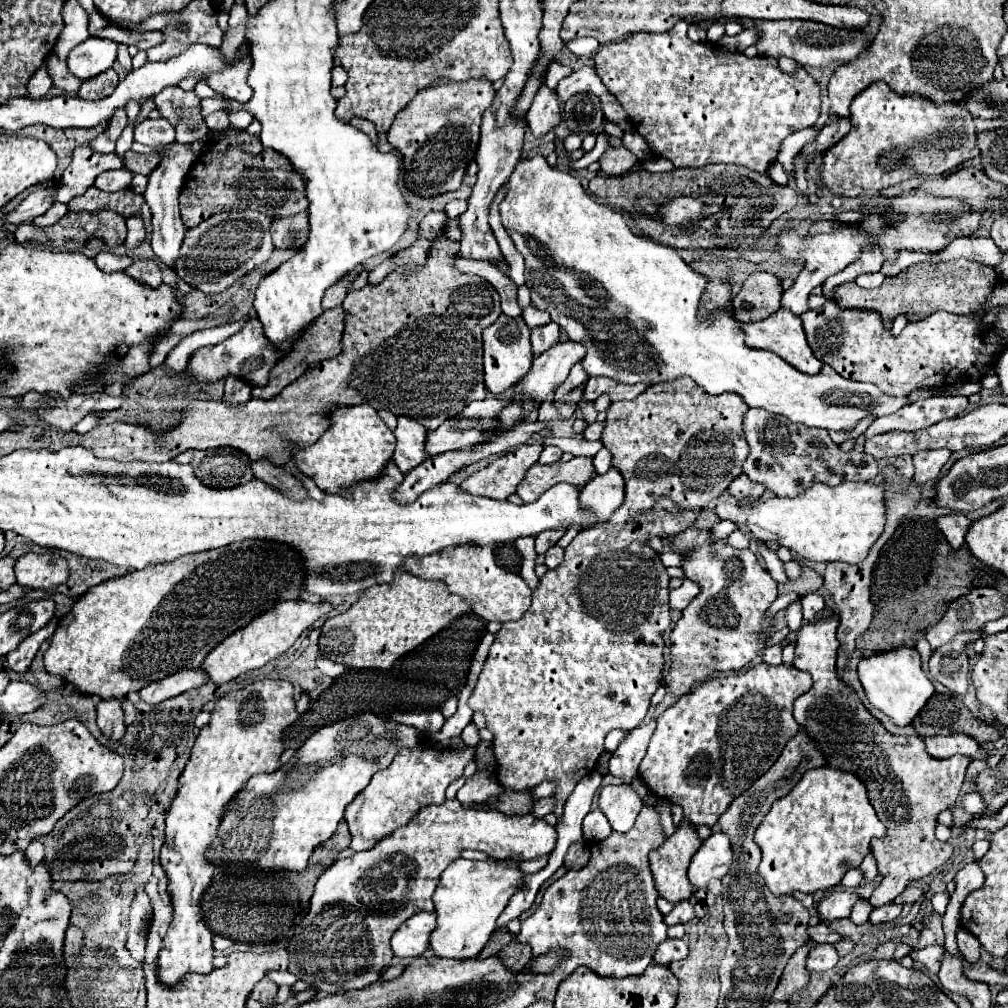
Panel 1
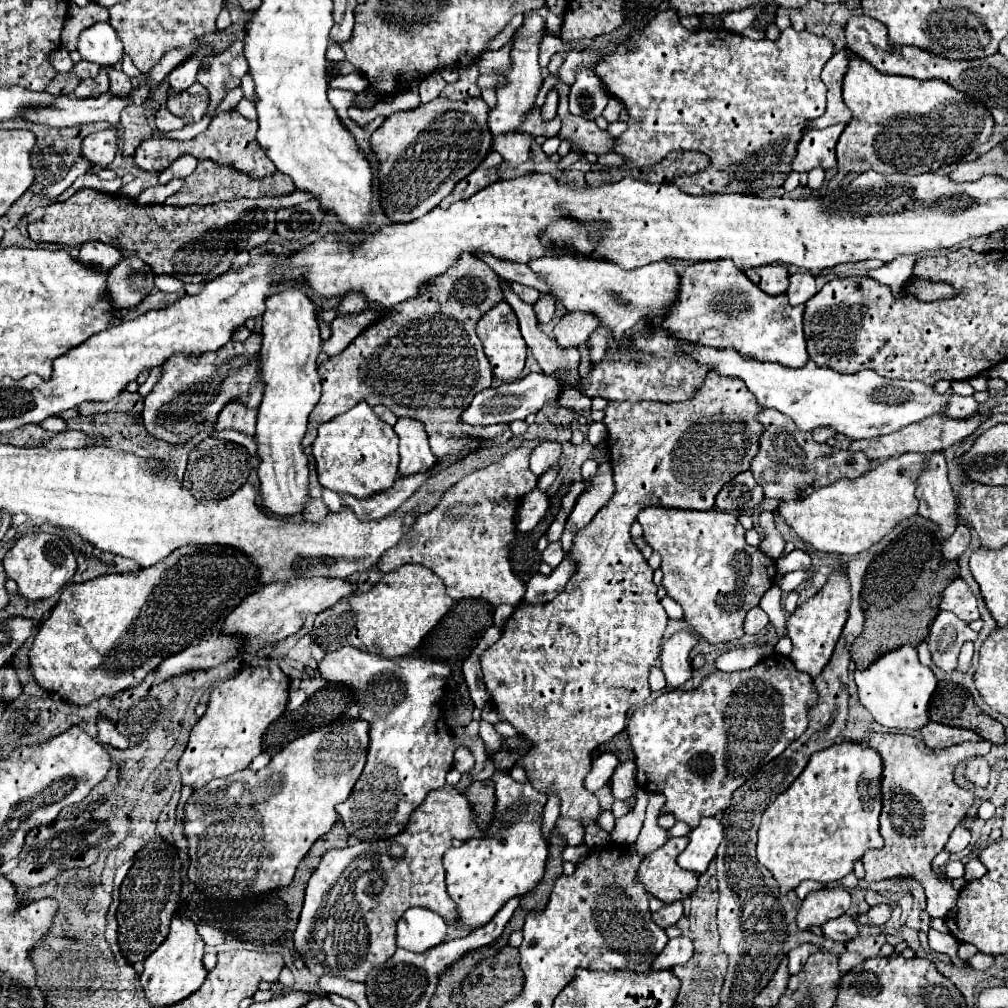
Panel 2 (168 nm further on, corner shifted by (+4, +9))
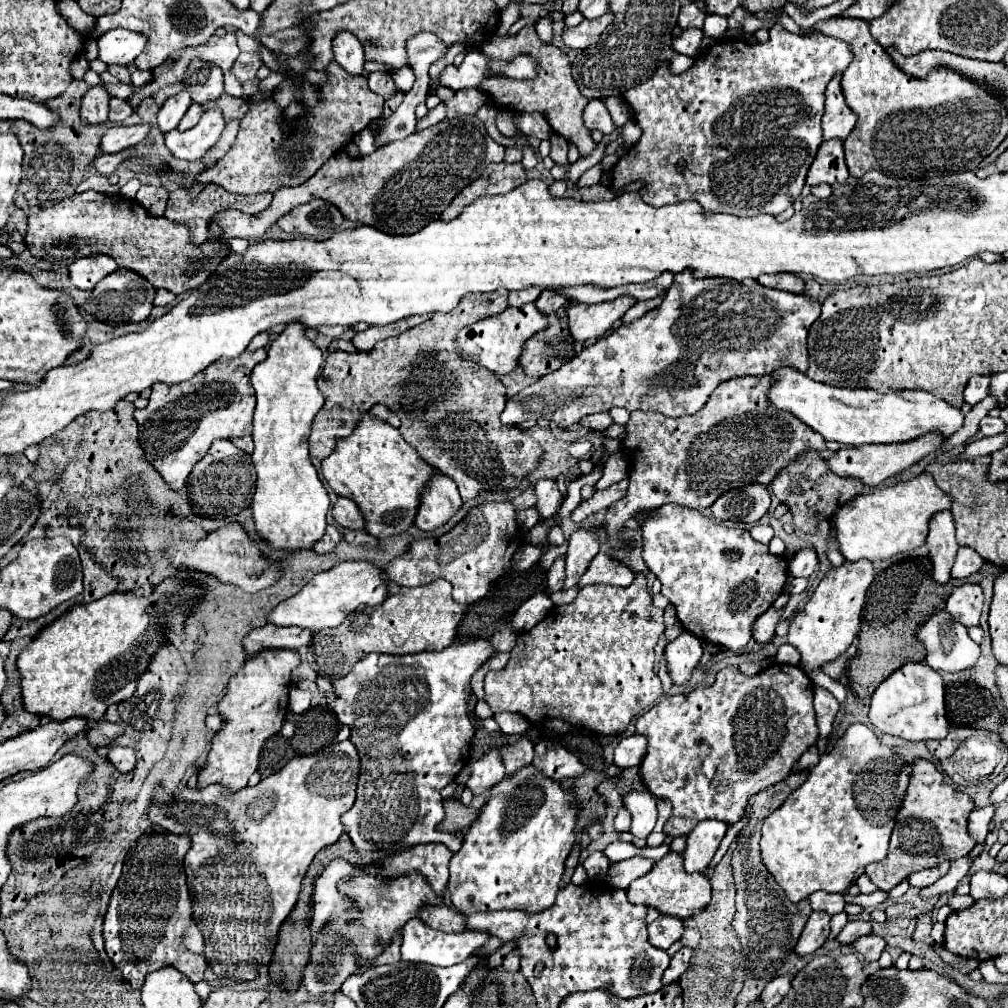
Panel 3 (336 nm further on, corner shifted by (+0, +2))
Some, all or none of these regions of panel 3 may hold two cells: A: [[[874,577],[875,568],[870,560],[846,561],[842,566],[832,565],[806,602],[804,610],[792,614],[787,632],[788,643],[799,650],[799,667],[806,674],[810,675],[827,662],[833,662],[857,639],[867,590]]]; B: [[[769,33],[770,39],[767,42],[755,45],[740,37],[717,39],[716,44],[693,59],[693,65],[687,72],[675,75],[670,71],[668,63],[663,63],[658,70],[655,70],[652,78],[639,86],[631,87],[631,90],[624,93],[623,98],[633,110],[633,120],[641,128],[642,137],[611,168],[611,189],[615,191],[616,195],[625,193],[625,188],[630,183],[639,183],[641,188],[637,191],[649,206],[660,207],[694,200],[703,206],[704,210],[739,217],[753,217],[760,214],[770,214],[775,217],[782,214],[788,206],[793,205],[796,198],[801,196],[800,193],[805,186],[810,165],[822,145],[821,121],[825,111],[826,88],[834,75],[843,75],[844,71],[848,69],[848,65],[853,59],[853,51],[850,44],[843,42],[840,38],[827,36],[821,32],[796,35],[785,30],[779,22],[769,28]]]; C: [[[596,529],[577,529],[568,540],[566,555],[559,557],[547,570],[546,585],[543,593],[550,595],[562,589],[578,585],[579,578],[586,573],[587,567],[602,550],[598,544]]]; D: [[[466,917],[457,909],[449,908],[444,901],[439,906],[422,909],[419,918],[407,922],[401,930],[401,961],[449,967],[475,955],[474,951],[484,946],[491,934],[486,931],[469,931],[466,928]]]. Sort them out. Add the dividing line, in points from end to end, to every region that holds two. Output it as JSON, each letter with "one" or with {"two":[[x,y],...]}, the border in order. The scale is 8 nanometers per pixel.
{"A":"one","B":"one","C":{"two":[[564,556],[564,572],[562,587]]},"D":{"two":[[419,917],[434,929],[441,931],[468,930]]}}

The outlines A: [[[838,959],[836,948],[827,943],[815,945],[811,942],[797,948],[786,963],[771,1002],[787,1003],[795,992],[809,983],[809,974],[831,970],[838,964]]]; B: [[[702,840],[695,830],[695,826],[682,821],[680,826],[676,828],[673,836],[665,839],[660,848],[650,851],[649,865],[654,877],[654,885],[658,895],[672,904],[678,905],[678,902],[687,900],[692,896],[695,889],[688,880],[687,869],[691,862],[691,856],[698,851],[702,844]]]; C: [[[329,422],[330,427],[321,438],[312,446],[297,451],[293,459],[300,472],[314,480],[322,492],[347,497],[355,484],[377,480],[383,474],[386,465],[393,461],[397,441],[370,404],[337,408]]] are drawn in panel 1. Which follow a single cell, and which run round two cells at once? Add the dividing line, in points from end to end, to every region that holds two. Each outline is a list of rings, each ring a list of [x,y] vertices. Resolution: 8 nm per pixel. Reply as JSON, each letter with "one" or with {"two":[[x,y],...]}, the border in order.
{"A":{"two":[[814,944],[805,957],[804,965],[809,973]]},"B":"one","C":"one"}

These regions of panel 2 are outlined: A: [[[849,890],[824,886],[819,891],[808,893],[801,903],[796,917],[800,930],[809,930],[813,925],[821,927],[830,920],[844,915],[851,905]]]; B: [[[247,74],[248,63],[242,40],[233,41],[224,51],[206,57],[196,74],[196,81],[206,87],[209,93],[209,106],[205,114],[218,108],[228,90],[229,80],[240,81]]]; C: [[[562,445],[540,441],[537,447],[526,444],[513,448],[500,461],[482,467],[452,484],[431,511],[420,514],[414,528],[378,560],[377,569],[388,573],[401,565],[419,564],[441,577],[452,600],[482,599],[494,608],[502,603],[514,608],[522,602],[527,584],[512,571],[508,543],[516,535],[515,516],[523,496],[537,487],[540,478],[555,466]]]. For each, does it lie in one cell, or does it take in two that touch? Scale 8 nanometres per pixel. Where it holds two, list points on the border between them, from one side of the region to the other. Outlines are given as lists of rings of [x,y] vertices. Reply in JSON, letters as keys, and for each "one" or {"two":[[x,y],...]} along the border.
{"A":"one","B":"one","C":{"two":[[533,448],[528,457],[528,465],[539,477]]}}

